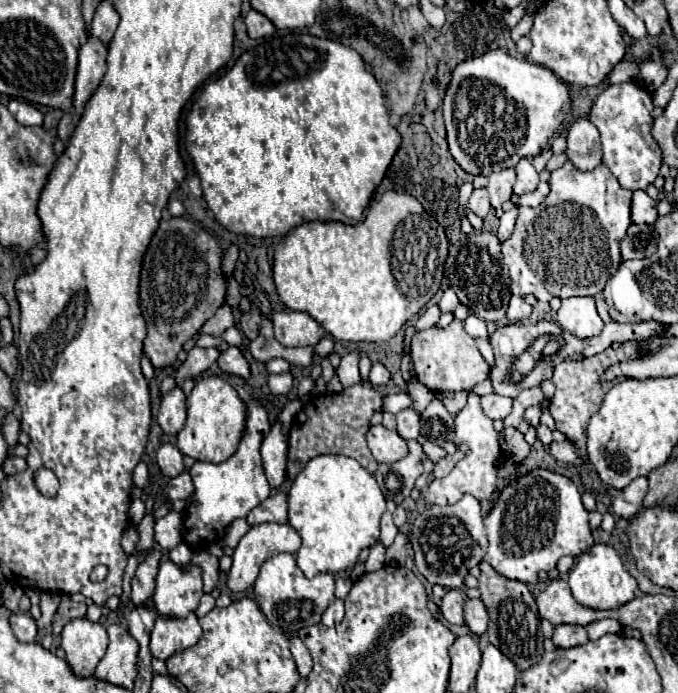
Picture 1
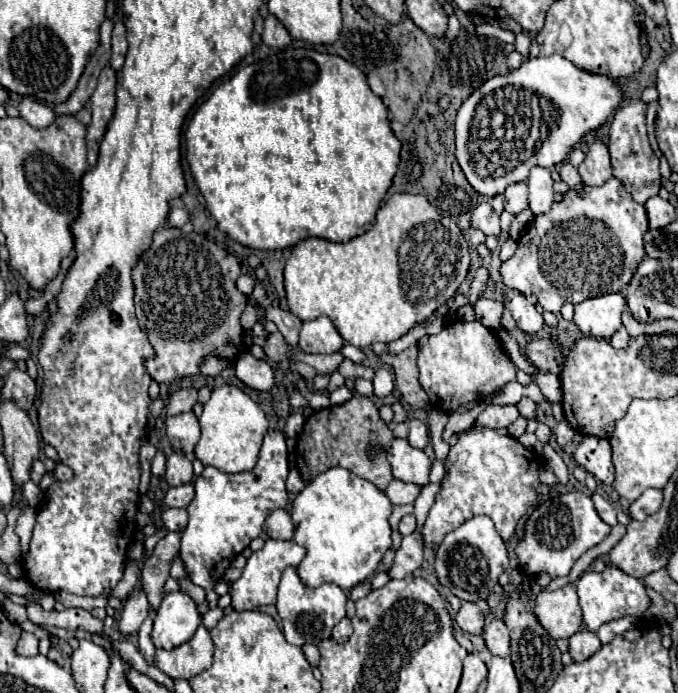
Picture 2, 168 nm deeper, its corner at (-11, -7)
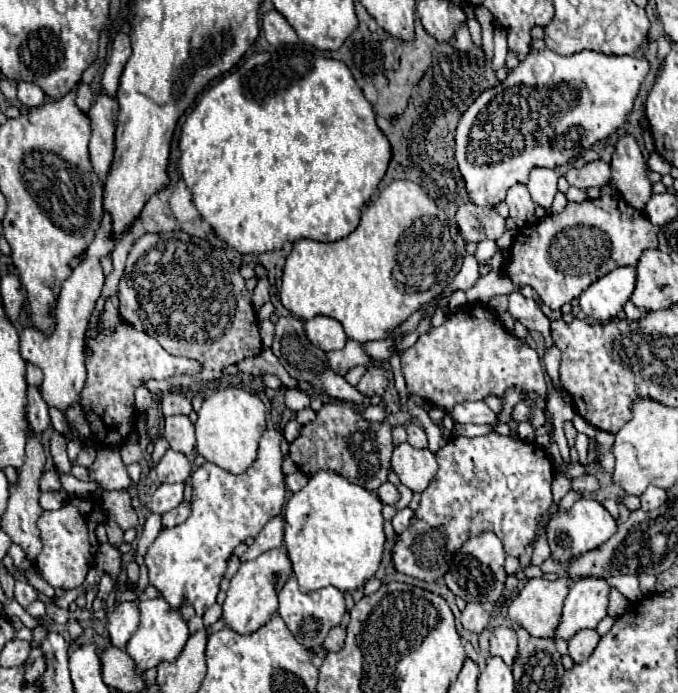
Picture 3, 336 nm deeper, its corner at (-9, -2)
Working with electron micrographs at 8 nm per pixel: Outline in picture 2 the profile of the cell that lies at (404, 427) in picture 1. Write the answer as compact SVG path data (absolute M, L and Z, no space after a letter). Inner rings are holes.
M412 419L408 421L408 427L410 427L410 435L408 435L408 443L416 449L424 449L428 445L428 427L424 425L424 421L420 419Z

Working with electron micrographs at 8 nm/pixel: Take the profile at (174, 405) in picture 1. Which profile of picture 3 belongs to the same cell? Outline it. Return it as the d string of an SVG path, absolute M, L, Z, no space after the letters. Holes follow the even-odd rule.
M168 416L164 426L164 438L170 442L172 450L178 450L186 456L194 452L196 436L194 436L194 424L188 416Z

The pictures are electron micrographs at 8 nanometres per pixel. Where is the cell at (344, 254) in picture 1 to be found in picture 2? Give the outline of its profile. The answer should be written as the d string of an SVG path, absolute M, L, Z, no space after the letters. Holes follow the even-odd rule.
M394 193L376 213L376 223L372 225L370 231L366 231L364 235L360 237L354 237L352 241L348 243L332 243L332 241L324 241L324 239L316 239L316 237L310 237L310 239L304 239L300 241L298 245L292 247L292 255L290 259L286 261L286 269L284 269L284 287L286 287L286 299L288 299L288 307L290 311L300 317L302 321L312 321L320 315L326 315L338 329L338 333L342 335L344 341L348 341L350 345L354 347L370 347L372 343L376 341L384 341L384 343L390 343L390 341L396 341L400 339L402 335L406 335L416 323L420 321L426 321L428 317L434 315L434 311L444 305L450 297L454 297L456 289L460 287L460 283L466 279L466 273L470 269L470 253L468 253L468 243L466 239L462 237L456 221L448 219L448 217L442 217L426 199L426 195L410 195L410 193Z

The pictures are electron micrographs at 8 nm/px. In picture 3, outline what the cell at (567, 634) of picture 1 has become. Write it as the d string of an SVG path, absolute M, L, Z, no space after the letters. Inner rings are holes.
M580 630L568 640L568 654L574 662L584 662L596 648L600 636L596 630Z

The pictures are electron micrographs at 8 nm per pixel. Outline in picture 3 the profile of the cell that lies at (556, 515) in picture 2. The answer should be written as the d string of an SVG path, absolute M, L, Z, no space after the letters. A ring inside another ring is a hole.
M580 498L574 502L574 506L568 512L552 514L546 526L546 540L552 548L552 558L560 564L568 564L570 560L586 554L588 550L598 548L614 534L614 530L616 530L616 520L604 510L600 502L590 498Z

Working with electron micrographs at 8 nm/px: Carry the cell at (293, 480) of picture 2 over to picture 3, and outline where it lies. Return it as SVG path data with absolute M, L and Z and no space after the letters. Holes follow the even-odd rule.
M294 472L294 474L288 474L288 476L286 476L286 486L288 486L292 492L302 490L302 486L306 486L306 482L308 482L308 476L302 474L302 472Z

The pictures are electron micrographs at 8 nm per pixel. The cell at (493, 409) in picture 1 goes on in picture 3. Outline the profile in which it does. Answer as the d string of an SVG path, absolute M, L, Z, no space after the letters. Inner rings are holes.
M462 402L458 406L454 406L454 410L450 412L454 422L460 424L494 424L496 422L496 414L484 404L484 402Z

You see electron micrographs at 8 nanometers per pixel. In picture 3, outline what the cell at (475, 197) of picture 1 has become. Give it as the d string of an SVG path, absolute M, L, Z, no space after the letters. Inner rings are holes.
M472 202L464 204L456 212L456 224L460 234L468 242L480 240L498 240L504 234L504 218L492 206L476 206Z

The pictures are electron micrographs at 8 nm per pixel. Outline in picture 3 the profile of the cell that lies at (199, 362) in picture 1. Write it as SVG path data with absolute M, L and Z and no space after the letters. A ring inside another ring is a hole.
M164 392L160 404L162 404L164 416L190 414L192 412L192 402L184 394L180 394L180 392Z

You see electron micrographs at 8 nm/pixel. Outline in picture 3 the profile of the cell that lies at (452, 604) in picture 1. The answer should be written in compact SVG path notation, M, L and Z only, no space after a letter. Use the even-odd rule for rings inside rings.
M466 604L466 608L462 610L462 618L460 618L462 626L476 634L480 634L488 626L488 620L490 620L490 616L482 608L482 604Z

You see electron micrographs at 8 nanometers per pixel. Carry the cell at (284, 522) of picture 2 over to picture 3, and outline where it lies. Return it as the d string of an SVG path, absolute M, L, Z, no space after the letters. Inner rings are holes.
M274 516L272 520L268 520L268 524L262 528L262 532L258 534L258 538L254 540L254 544L242 554L242 562L254 560L258 554L270 550L270 548L278 548L284 542L284 518L282 516Z

